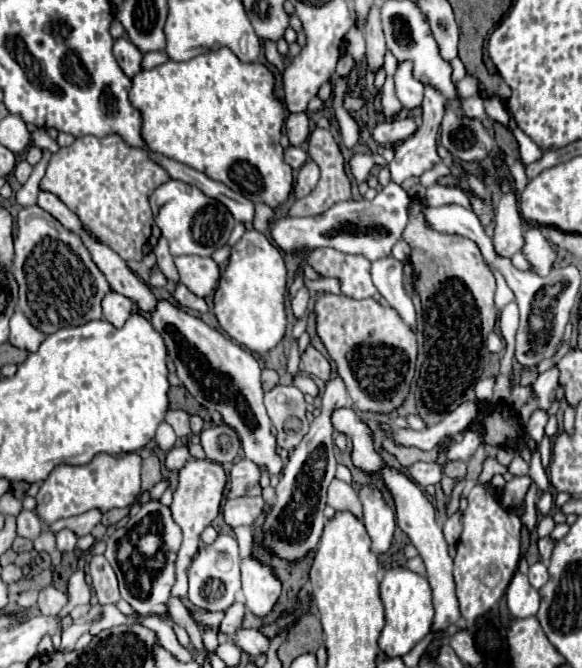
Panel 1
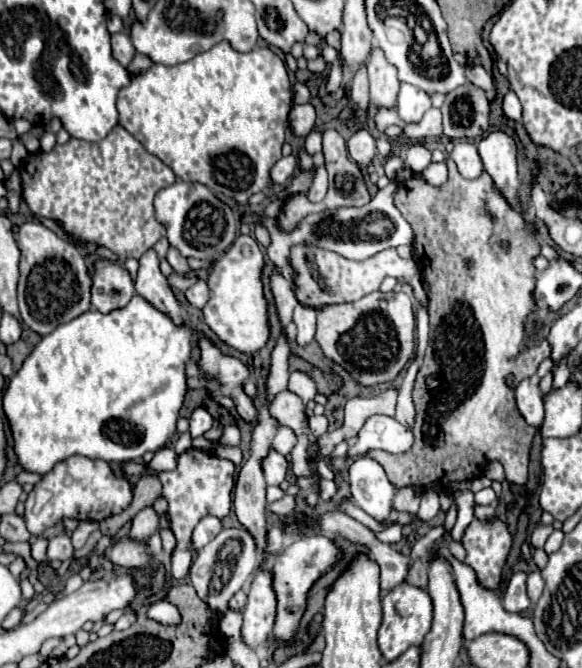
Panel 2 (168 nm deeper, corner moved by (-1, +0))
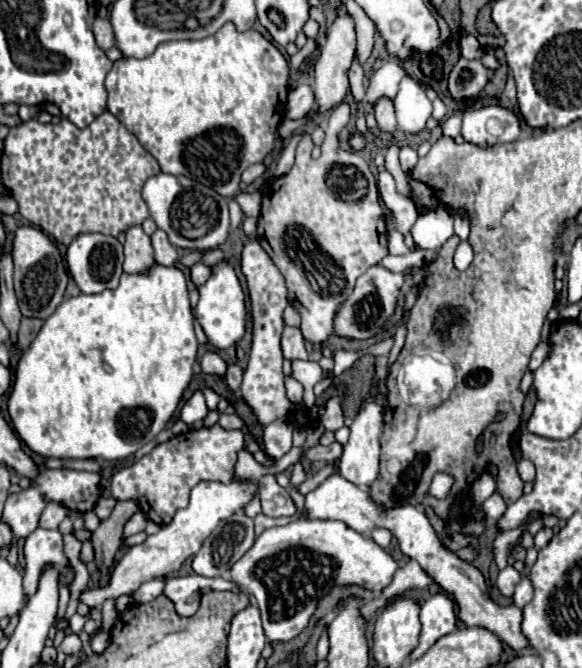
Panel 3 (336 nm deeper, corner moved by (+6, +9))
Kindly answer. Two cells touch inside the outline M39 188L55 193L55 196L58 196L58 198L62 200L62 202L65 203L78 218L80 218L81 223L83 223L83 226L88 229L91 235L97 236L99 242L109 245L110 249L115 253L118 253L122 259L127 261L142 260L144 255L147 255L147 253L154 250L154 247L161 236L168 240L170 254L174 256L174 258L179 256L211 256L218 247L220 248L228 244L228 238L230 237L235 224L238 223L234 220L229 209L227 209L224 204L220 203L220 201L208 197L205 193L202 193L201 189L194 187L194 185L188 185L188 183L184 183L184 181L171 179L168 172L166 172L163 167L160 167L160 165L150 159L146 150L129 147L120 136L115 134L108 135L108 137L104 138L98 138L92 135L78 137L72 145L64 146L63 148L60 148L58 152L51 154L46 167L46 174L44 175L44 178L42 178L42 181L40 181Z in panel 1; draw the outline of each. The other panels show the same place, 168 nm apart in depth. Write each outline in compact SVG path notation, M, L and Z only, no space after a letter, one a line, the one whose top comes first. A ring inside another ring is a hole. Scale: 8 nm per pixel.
M112 134L98 138L86 135L76 138L72 145L64 146L58 152L51 154L39 188L55 193L55 196L58 196L80 218L91 235L97 236L99 242L109 245L110 249L118 253L122 259L139 261L154 250L161 237L160 228L156 226L150 208L150 194L169 179L171 178L168 172L152 161L146 150L129 147L120 136Z
M169 179L156 187L150 194L149 204L153 212L156 226L160 228L161 236L168 240L170 254L174 258L179 256L211 256L218 247L228 244L228 238L234 229L236 222L229 209L217 199L208 197L201 189L188 185L184 181Z

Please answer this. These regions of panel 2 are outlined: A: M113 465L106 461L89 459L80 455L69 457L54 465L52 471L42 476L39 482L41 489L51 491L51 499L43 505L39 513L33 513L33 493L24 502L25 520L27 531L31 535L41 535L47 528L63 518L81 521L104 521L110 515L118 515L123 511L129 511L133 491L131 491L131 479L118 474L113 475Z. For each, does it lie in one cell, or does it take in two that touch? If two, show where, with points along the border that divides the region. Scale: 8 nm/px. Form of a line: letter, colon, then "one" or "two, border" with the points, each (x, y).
A: one

